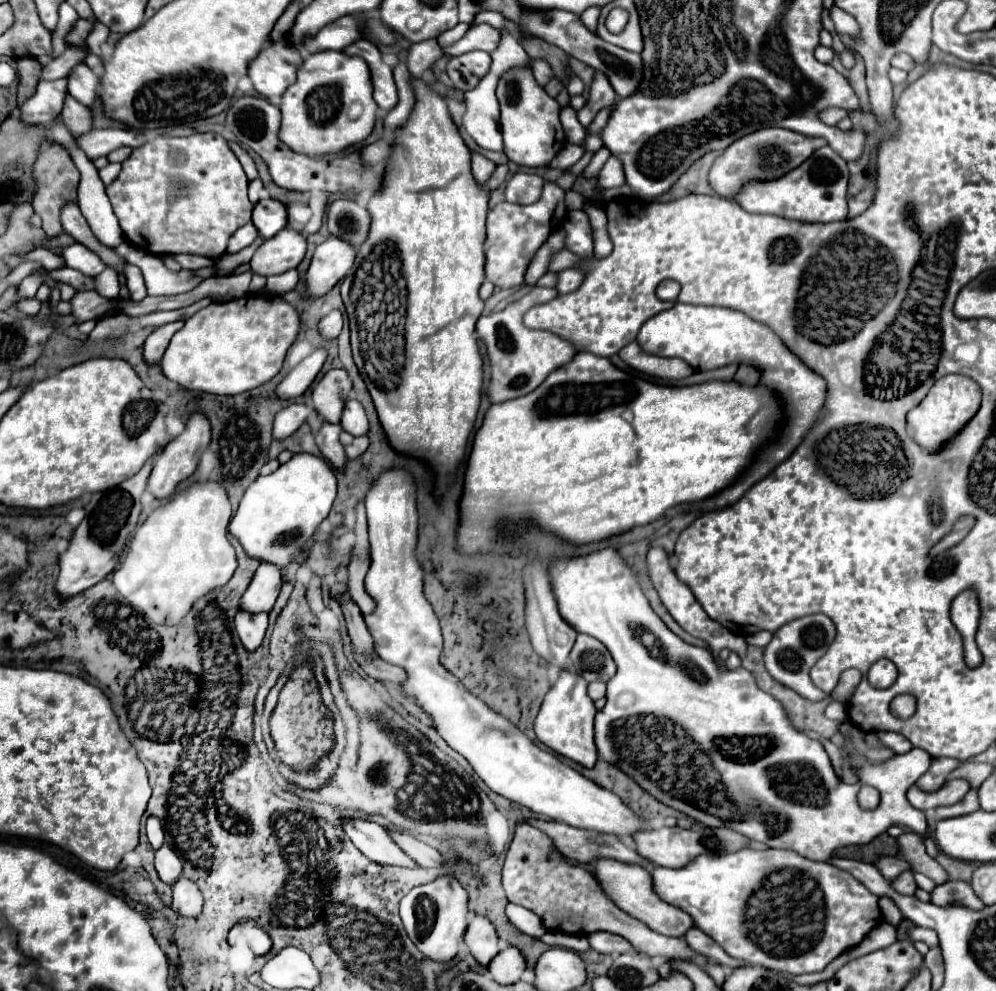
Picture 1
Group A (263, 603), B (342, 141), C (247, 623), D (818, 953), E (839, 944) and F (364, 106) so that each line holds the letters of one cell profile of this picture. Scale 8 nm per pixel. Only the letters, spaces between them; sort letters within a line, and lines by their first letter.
A
B F
C
D E

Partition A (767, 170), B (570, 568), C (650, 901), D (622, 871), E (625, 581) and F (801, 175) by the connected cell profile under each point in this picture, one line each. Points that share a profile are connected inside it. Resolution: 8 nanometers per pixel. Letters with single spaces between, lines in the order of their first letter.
A
B E
C D
F

